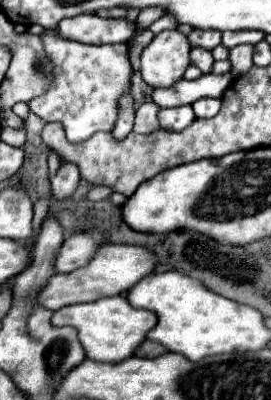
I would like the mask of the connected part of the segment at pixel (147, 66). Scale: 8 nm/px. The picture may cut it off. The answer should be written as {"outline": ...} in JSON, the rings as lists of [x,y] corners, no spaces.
{"outline":[[[176,29],[158,33],[140,57],[144,83],[154,89],[172,87],[172,83],[184,77],[184,71],[190,65],[188,53],[190,45],[186,35]]]}

